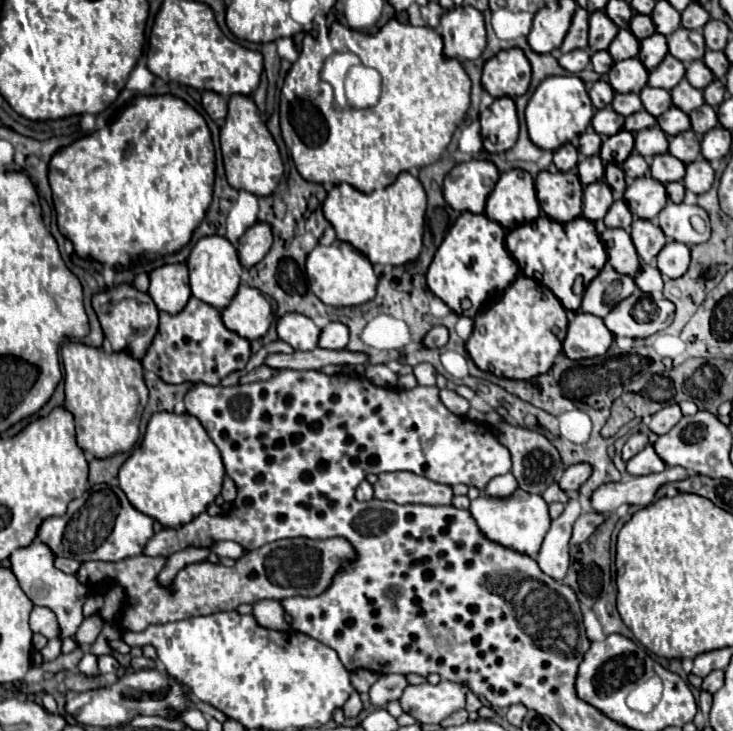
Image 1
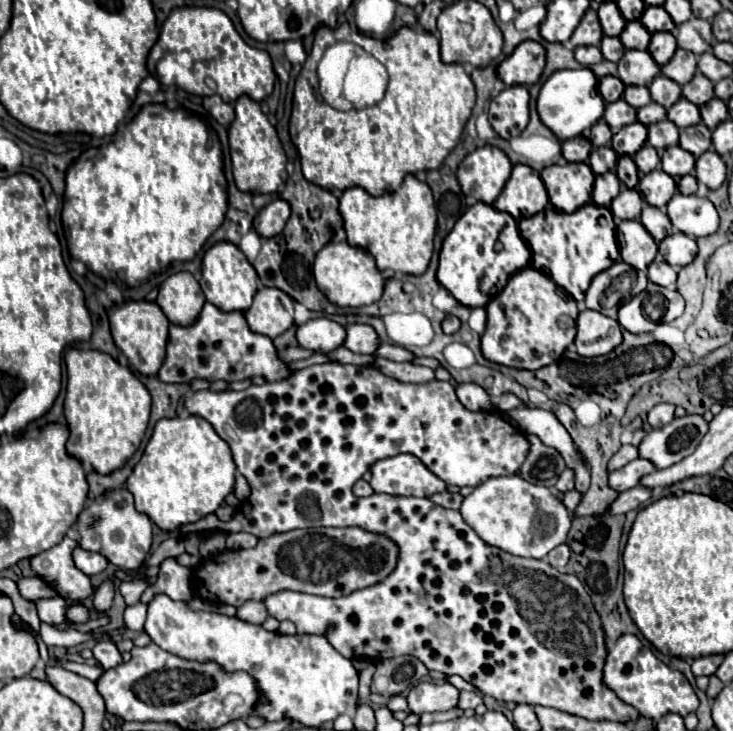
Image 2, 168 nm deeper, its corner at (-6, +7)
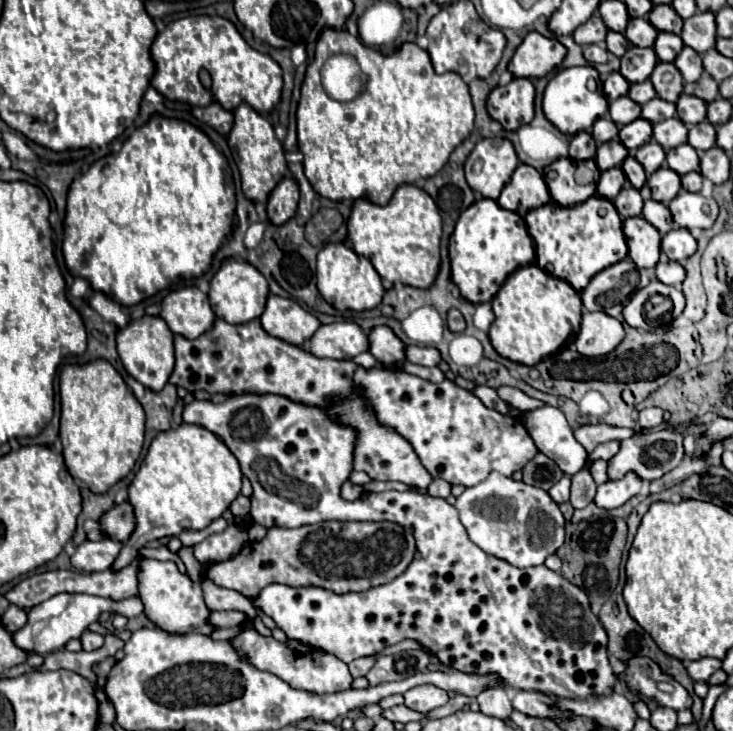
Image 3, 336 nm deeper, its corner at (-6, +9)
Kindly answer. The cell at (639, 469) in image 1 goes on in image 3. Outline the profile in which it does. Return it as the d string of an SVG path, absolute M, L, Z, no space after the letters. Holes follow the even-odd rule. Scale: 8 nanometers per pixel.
M626 474L622 480L604 482L598 486L594 504L604 510L620 508L622 504L626 504L632 496L640 492L640 486L642 486L642 480L636 474Z

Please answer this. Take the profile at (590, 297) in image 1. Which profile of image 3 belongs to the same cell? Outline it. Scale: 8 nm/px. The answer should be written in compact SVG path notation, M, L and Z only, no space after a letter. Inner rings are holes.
M626 258L596 274L592 282L580 292L580 296L588 310L602 310L608 312L610 316L620 318L622 308L628 302L628 296L636 292L636 288L638 288L638 270L634 262Z

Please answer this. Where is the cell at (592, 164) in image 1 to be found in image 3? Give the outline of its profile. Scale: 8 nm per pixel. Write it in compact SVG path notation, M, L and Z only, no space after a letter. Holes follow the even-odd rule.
M614 138L612 142L604 142L598 146L598 152L596 152L596 164L598 168L604 172L608 168L614 168L614 166L622 166L624 158L628 156L628 148L618 140Z

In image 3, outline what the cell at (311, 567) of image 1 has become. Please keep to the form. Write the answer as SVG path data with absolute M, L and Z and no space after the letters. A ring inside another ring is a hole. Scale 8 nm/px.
M320 522L294 530L274 526L264 540L246 544L240 554L226 562L210 564L206 576L212 578L216 586L242 592L248 598L254 598L272 582L286 586L320 586L336 594L364 592L400 576L414 560L414 552L414 534L394 522ZM328 530L336 546L330 546Z

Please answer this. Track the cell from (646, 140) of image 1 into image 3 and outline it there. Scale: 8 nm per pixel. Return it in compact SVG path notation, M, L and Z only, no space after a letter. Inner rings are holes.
M668 118L664 122L654 124L654 140L664 146L664 150L676 148L688 140L686 124L678 118Z

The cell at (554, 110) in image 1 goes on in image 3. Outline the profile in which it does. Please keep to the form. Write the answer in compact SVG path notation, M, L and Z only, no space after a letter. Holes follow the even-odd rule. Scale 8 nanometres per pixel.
M580 66L580 68L564 68L560 70L544 90L542 102L546 118L566 136L574 136L578 132L590 130L596 118L602 118L608 112L608 100L600 88L600 76L594 66ZM594 80L594 90L588 88L588 82Z

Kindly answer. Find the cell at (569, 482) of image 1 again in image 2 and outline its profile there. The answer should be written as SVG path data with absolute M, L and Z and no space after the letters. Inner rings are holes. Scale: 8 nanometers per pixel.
M566 468L566 470L560 474L560 478L558 478L558 482L556 482L556 488L558 488L560 492L574 490L574 480L576 480L576 476L572 476L572 468Z

